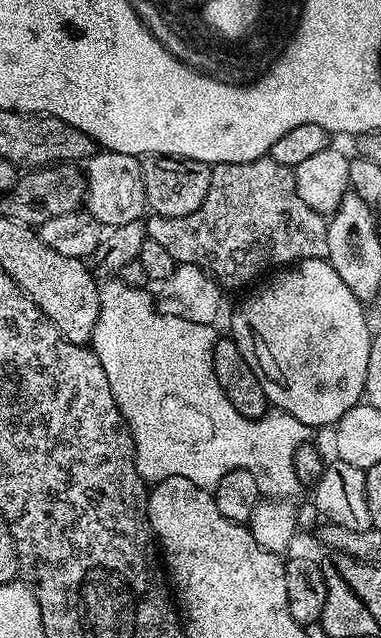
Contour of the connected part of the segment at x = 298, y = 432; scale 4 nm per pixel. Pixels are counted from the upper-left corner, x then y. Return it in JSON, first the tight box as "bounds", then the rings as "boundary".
{"bounds":[90,280,310,499],"boundary":[[[121,280],[112,281],[100,286],[98,324],[90,346],[110,380],[110,392],[114,392],[120,415],[132,434],[136,467],[145,483],[155,484],[170,476],[182,476],[199,486],[214,488],[226,472],[245,470],[258,480],[261,495],[269,499],[291,499],[302,483],[296,473],[295,454],[309,441],[310,427],[283,412],[263,418],[243,418],[238,408],[226,400],[226,392],[222,392],[216,379],[212,349],[218,337],[217,327],[161,314],[143,289],[127,286]]]}

